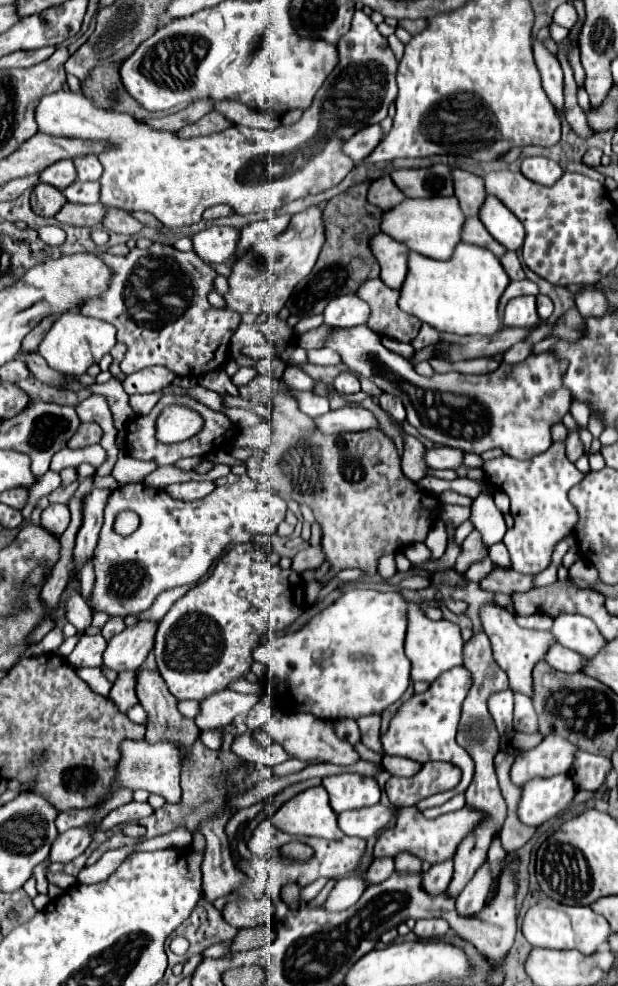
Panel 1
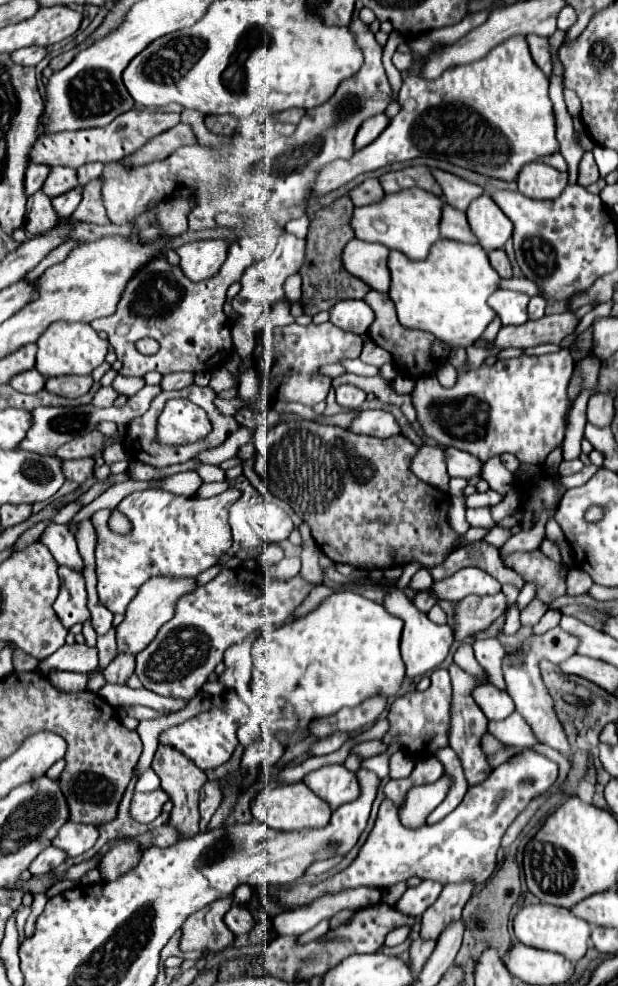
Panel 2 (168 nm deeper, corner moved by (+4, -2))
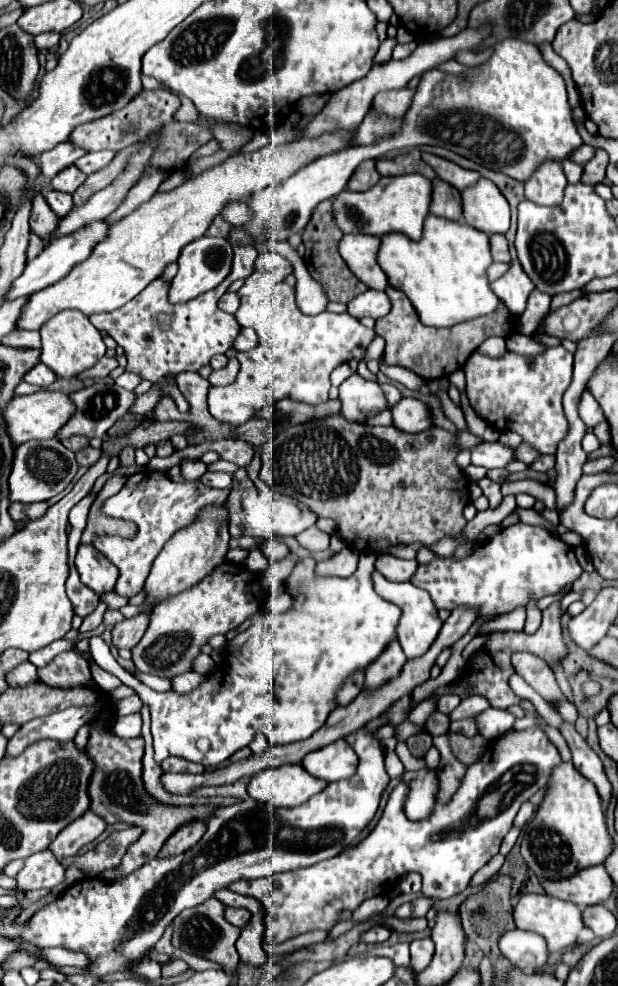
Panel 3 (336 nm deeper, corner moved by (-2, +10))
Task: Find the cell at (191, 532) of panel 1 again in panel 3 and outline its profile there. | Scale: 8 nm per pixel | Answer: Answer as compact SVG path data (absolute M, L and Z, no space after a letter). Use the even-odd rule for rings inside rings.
M145 470L145 472L129 476L121 492L111 496L103 504L103 512L113 518L137 522L139 532L131 540L117 538L117 536L101 536L93 540L93 546L119 568L115 592L127 598L137 596L143 588L143 582L149 574L149 568L155 556L163 550L167 540L175 532L191 526L191 522L199 518L199 512L205 506L223 506L227 502L227 496L229 496L229 490L209 488L201 482L173 482L165 472Z

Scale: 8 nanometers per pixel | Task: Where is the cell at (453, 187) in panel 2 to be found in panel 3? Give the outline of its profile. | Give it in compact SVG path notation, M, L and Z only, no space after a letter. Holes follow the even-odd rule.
M423 154L423 160L437 172L437 176L445 182L449 182L451 186L455 186L459 192L463 192L465 188L469 188L471 184L475 184L481 176L479 172L473 172L473 170L465 170L461 166L457 166L455 162L451 160L445 160L445 158L439 158L435 154Z

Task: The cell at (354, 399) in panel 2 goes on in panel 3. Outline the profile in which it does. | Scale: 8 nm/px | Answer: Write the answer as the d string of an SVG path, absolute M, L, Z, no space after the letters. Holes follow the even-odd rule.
M359 374L349 376L339 386L339 400L341 400L341 414L349 422L365 422L367 416L387 408L385 396L377 382L365 380Z

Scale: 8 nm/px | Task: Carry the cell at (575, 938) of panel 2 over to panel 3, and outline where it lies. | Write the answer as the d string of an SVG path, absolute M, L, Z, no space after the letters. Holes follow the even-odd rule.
M549 894L521 896L521 900L517 902L517 906L513 910L513 916L515 916L515 924L519 930L529 930L529 932L543 936L547 940L547 946L551 948L551 952L561 952L561 950L573 948L577 944L579 932L585 928L583 912L577 904L563 902L559 898L551 898Z

